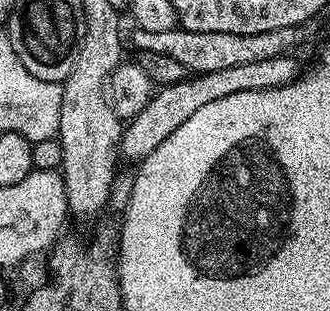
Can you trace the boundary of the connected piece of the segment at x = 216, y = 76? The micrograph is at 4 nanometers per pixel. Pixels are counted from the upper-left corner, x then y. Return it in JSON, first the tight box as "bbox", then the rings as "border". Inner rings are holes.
{"bbox":[119,54,303,162],"border":[[[286,54],[264,62],[246,62],[244,66],[226,66],[224,70],[198,72],[173,85],[158,87],[139,115],[124,125],[119,141],[120,155],[125,155],[134,162],[144,160],[164,140],[171,138],[171,134],[175,134],[175,130],[179,130],[179,126],[183,126],[183,122],[187,122],[187,118],[195,114],[195,110],[207,106],[207,102],[215,102],[227,94],[237,94],[243,90],[271,90],[300,80],[303,67],[295,57],[296,55]]]}

